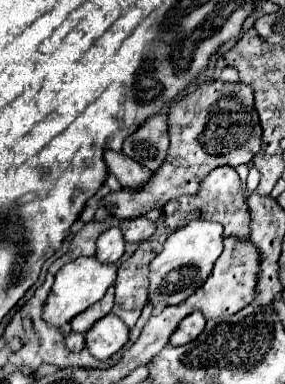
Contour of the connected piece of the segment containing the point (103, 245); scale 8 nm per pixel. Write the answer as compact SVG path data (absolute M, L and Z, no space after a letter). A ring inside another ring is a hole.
M117 226L105 230L99 238L97 238L97 252L95 252L95 258L99 262L105 262L105 264L115 264L121 260L125 252L125 240L123 240L123 234Z

